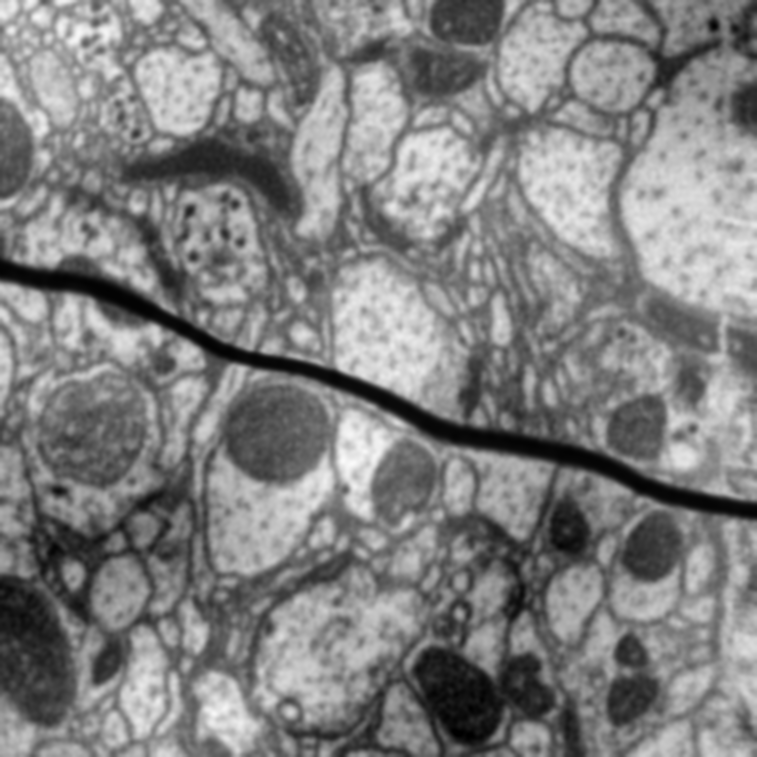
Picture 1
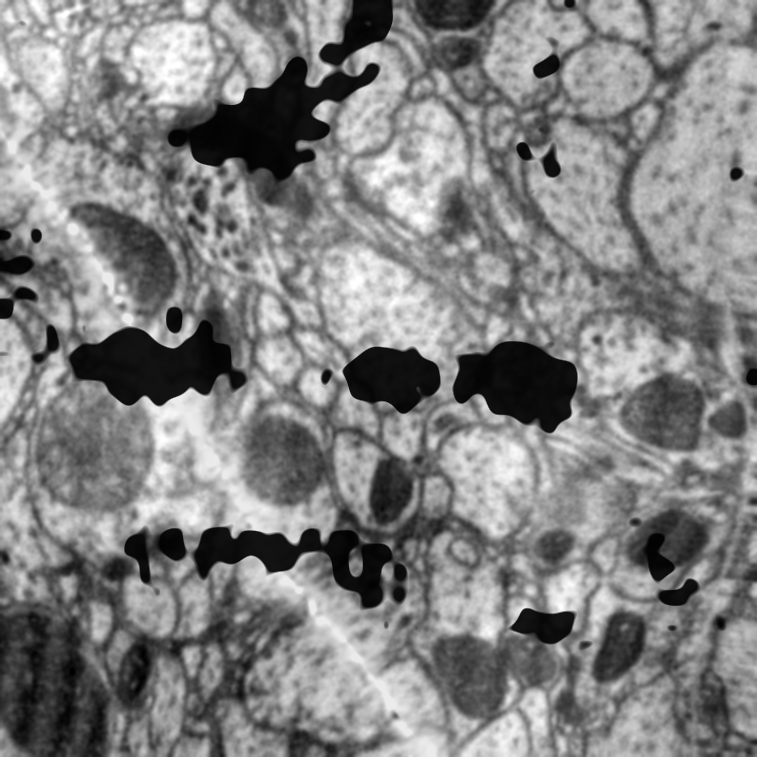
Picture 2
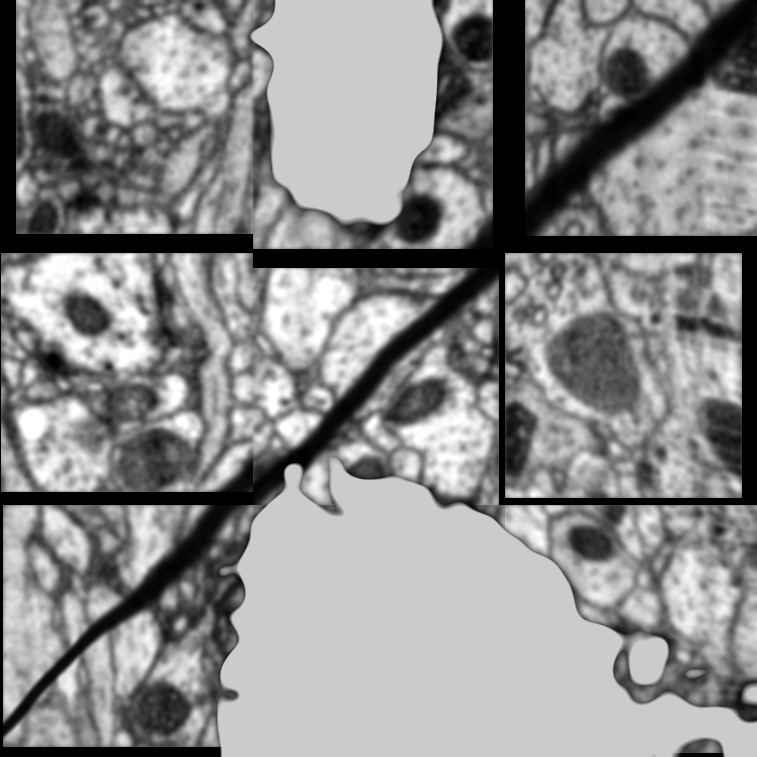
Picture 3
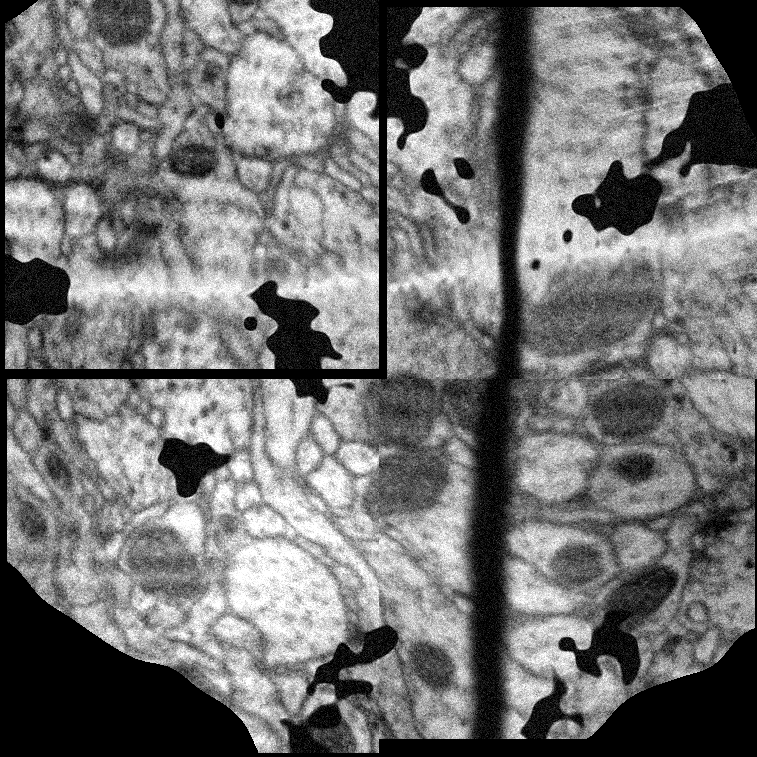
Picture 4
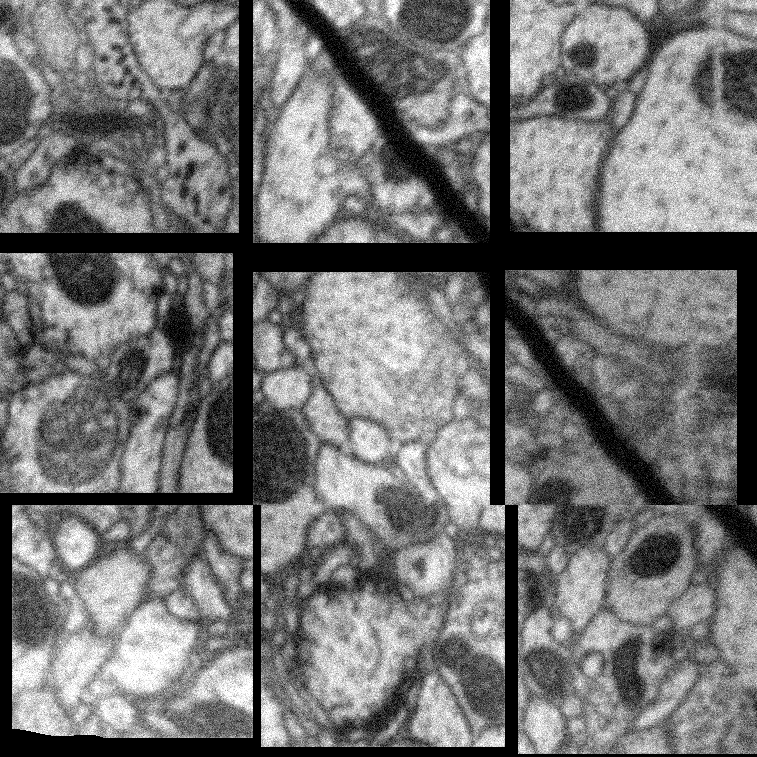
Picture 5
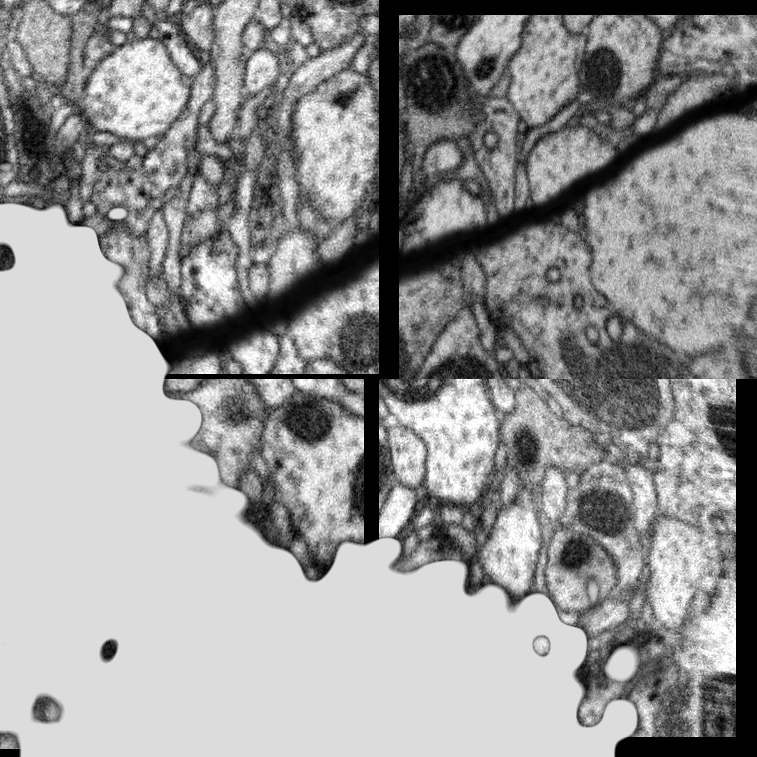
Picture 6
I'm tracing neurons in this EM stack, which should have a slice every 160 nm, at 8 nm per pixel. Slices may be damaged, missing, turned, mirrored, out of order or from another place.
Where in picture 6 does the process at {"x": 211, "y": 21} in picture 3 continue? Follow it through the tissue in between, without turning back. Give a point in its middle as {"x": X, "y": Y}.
{"x": 169, "y": 32}

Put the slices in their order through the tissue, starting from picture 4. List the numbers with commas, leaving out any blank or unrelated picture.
4, 6, 3, 5, 1, 2

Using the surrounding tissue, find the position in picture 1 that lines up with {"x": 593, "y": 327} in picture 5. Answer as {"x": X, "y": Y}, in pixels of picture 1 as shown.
{"x": 626, "y": 298}

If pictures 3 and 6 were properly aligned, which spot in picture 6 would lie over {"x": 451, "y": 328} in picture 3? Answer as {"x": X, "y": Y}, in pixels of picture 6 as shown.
{"x": 480, "y": 304}

